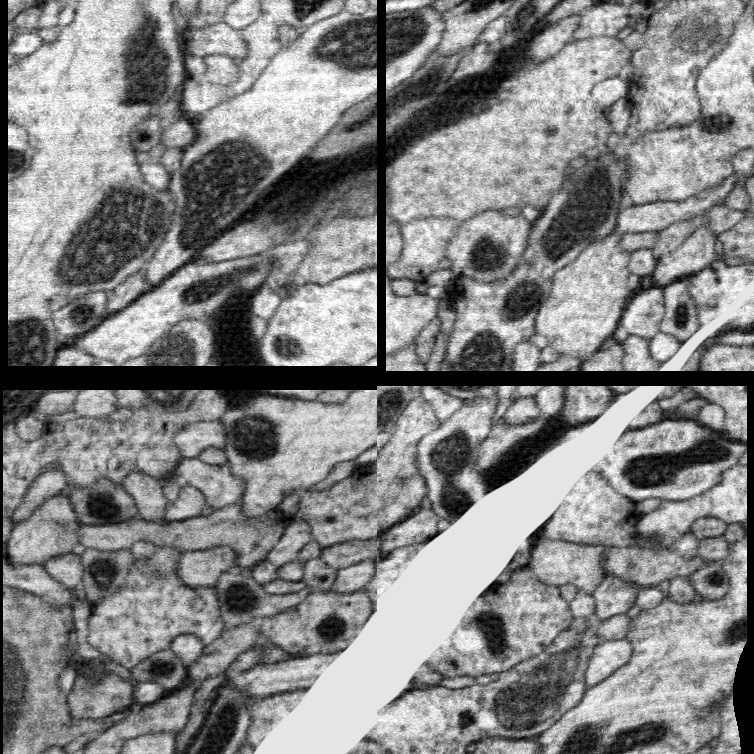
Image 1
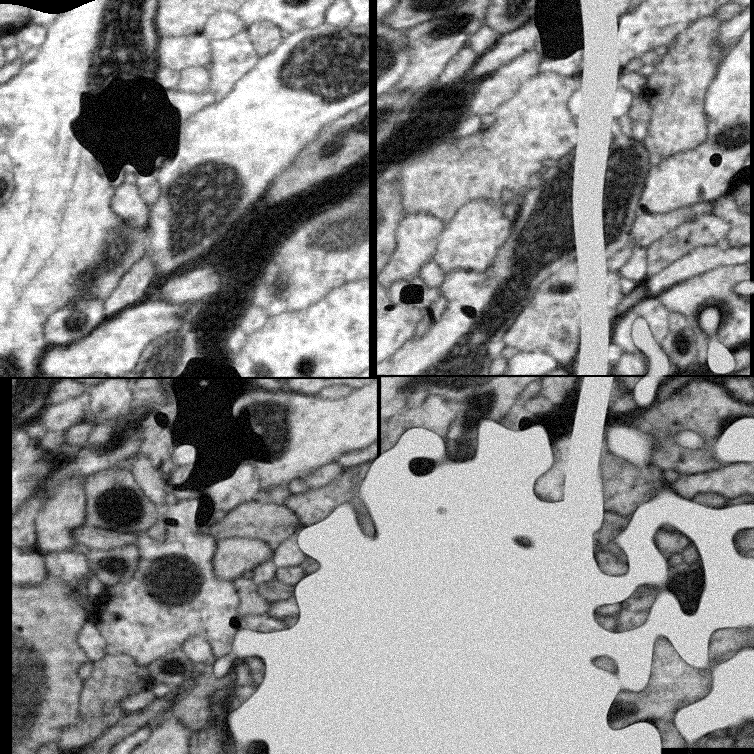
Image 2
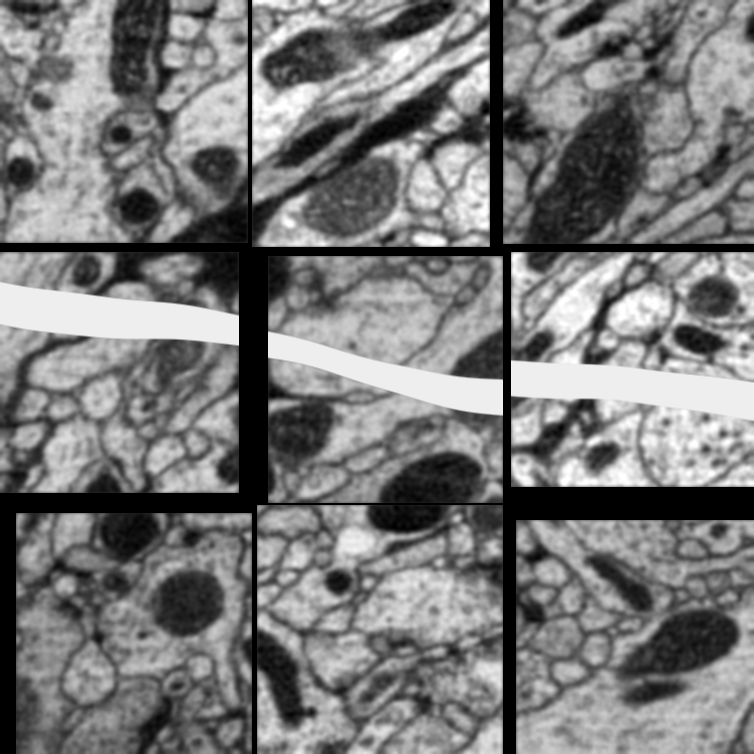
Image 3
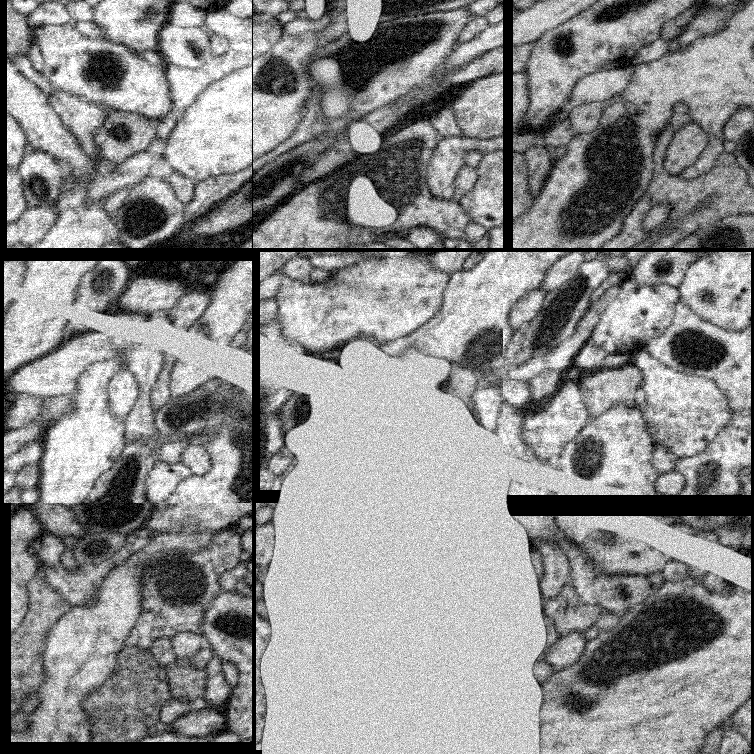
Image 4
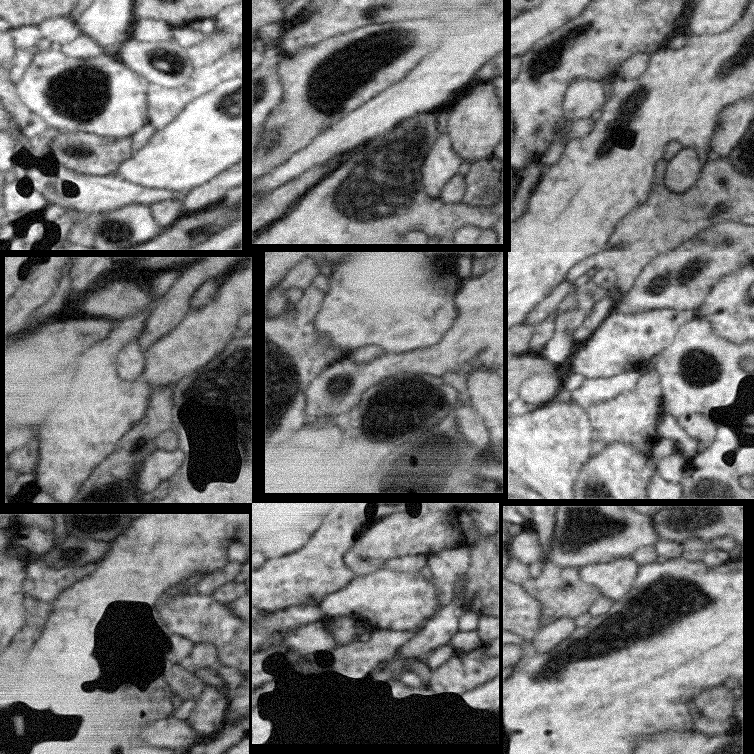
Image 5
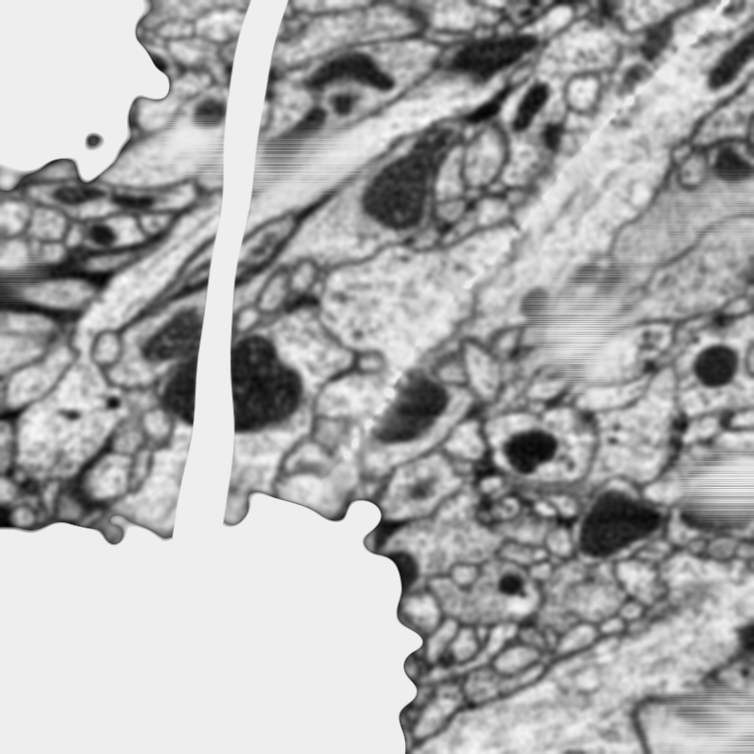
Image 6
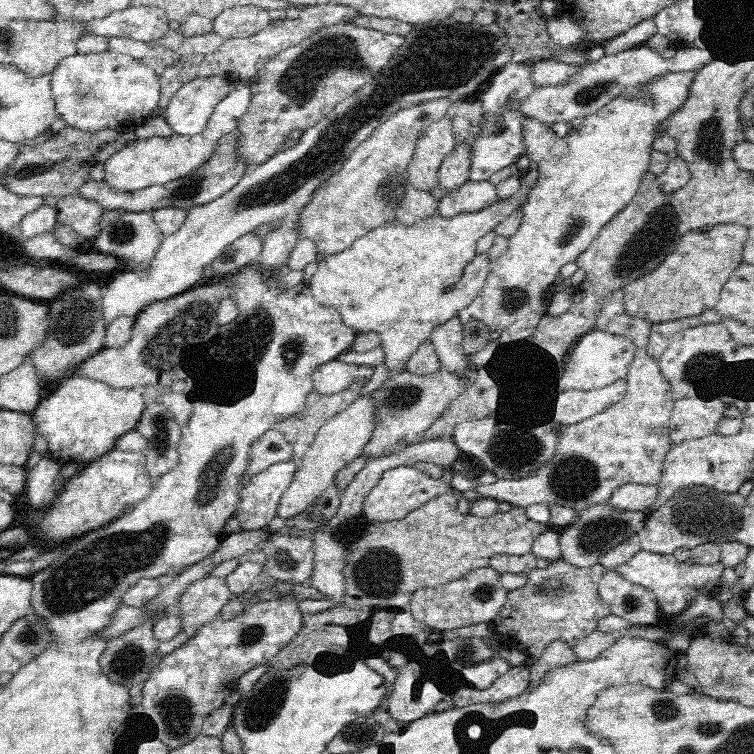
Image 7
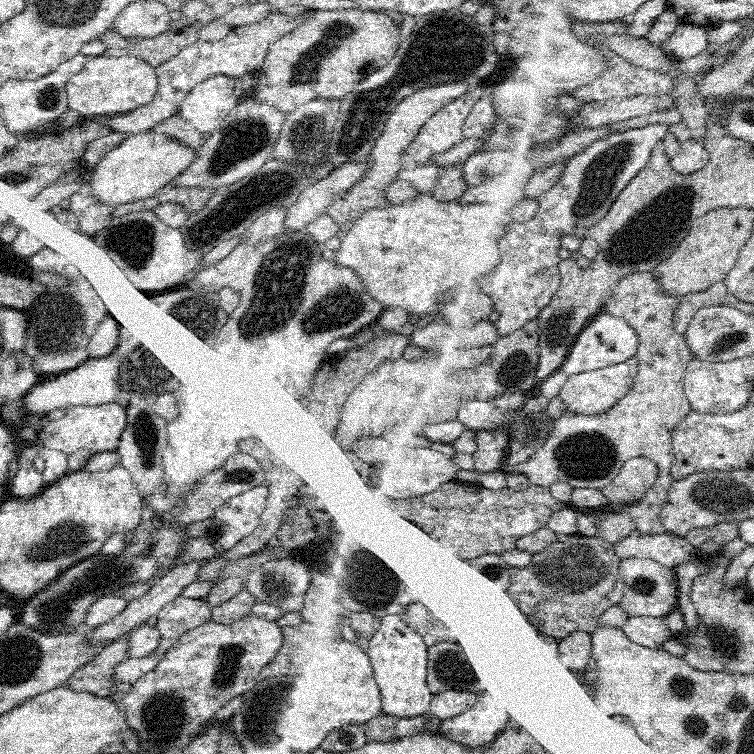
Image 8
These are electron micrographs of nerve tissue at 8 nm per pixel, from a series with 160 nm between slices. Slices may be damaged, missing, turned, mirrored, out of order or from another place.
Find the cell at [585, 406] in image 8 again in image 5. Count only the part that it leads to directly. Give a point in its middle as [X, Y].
[593, 390]

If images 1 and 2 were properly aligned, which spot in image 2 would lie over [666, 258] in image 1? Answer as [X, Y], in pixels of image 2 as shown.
[670, 266]

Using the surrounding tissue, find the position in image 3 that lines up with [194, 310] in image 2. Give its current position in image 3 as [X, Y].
[207, 285]

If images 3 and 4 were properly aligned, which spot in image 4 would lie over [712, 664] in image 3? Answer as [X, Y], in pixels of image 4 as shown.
[693, 653]

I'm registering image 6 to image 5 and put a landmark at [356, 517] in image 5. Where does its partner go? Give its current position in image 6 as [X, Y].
[387, 525]

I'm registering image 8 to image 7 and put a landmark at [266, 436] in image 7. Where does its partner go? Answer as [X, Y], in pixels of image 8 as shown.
[249, 460]

